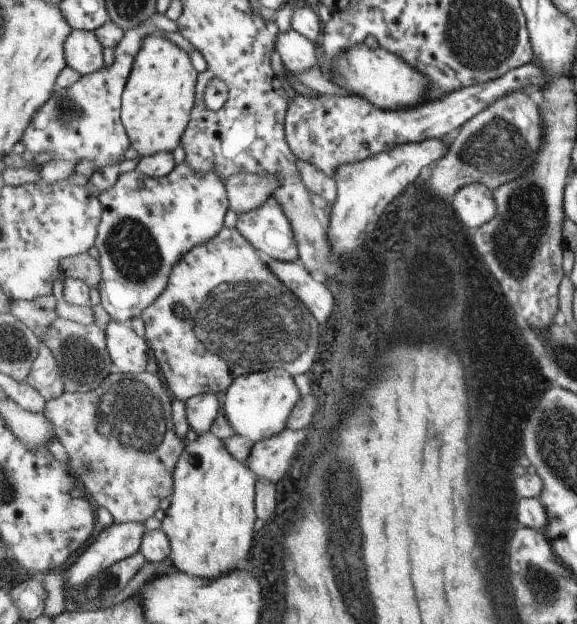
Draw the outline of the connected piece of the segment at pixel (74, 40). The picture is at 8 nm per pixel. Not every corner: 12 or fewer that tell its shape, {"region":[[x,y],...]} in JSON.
{"region":[[73,30],[65,42],[68,65],[82,76],[105,66],[95,32]]}

